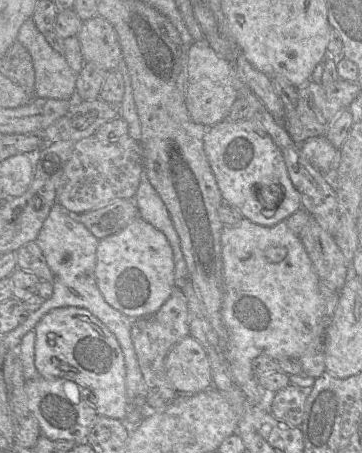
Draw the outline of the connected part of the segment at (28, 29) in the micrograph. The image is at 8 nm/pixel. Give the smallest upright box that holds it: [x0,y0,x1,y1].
[16,17,77,100]

